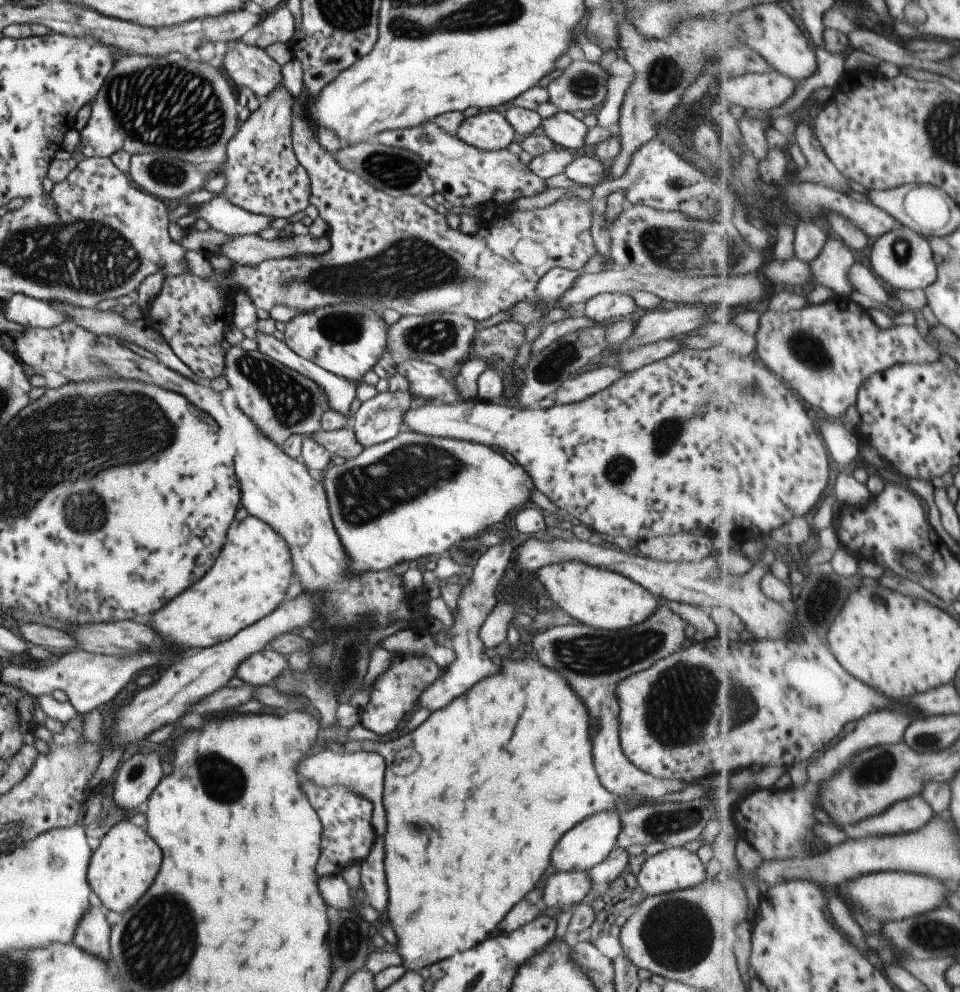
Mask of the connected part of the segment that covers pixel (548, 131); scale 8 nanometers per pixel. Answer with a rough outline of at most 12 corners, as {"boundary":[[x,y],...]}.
{"boundary":[[567,111],[542,120],[539,132],[556,147],[574,152],[588,129]]}

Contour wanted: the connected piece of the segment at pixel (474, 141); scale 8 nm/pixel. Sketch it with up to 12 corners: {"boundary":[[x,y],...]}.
{"boundary":[[483,110],[463,118],[453,134],[481,151],[516,140],[503,114]]}

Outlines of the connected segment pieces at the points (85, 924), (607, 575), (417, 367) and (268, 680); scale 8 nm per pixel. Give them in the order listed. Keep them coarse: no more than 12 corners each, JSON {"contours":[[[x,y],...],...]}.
{"contours":[[[89,906],[71,943],[110,960],[110,927],[99,908]],[[575,559],[536,579],[594,629],[642,623],[657,598],[625,575]],[[417,359],[395,366],[414,402],[455,403],[452,382]],[[273,649],[253,653],[235,676],[247,684],[271,685],[288,668]]]}

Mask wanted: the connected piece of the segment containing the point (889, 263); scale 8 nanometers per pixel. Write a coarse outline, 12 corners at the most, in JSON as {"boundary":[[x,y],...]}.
{"boundary":[[899,226],[872,241],[873,271],[903,290],[938,280],[929,239]]}

